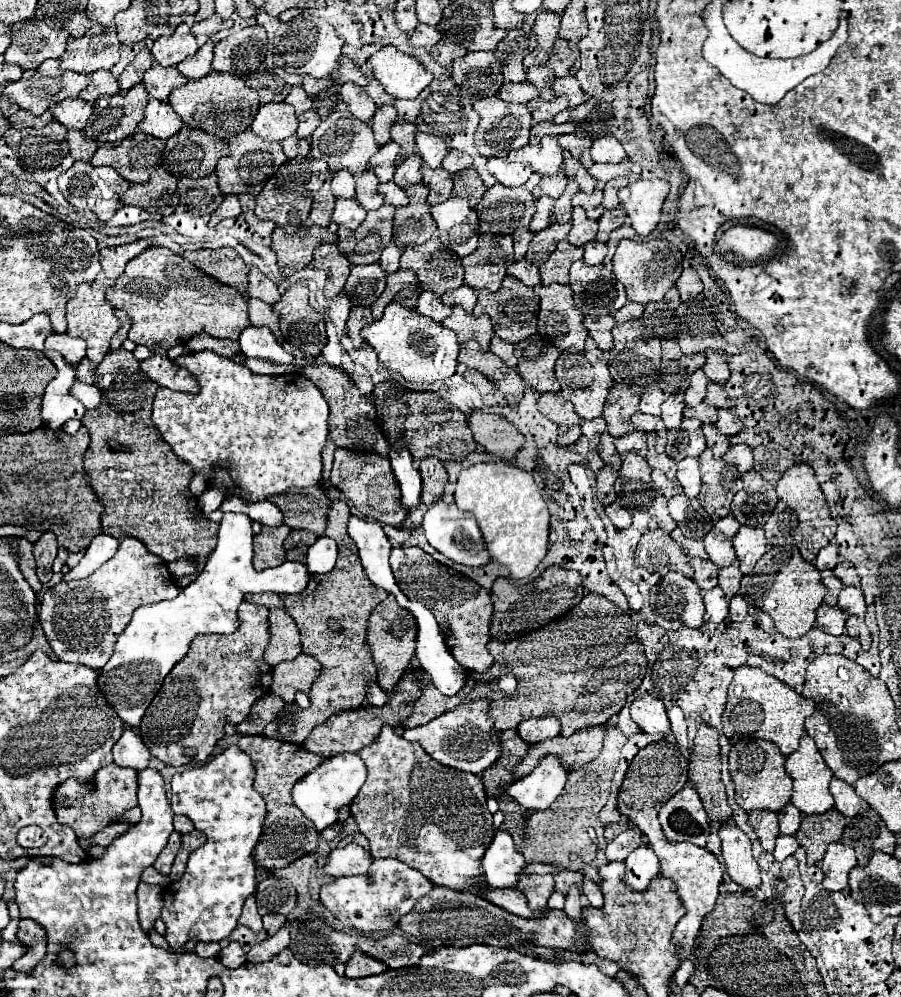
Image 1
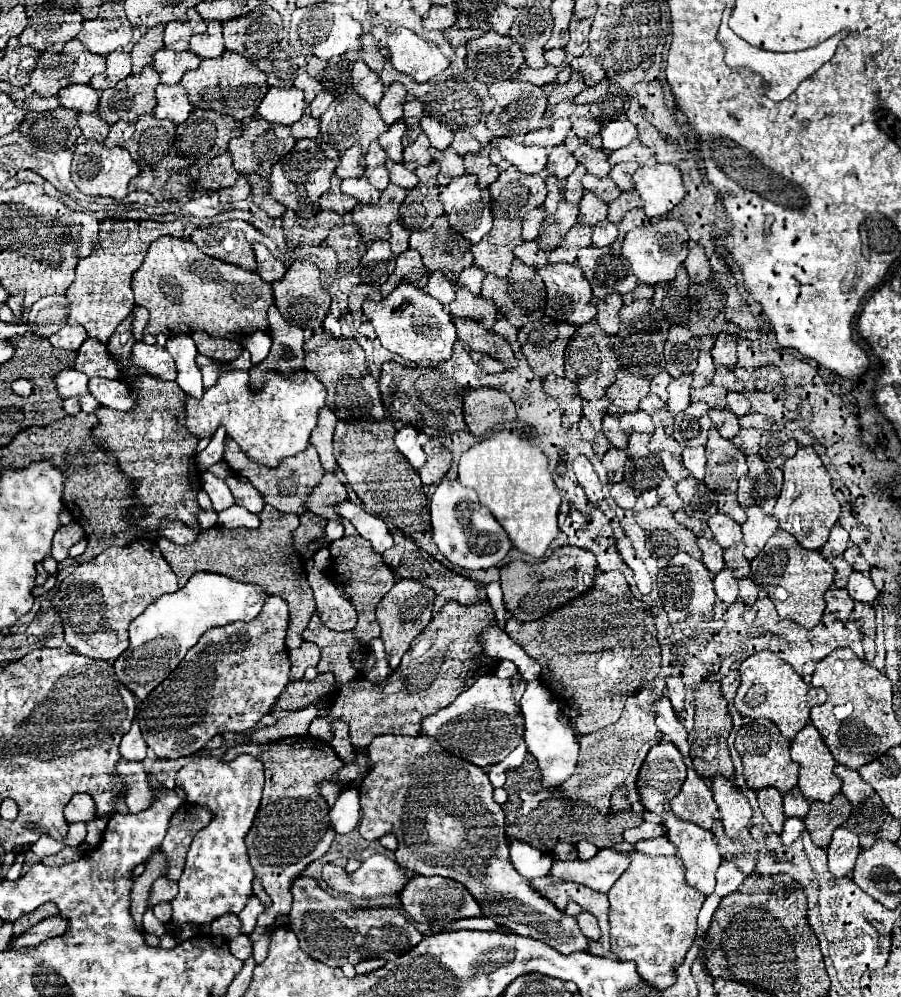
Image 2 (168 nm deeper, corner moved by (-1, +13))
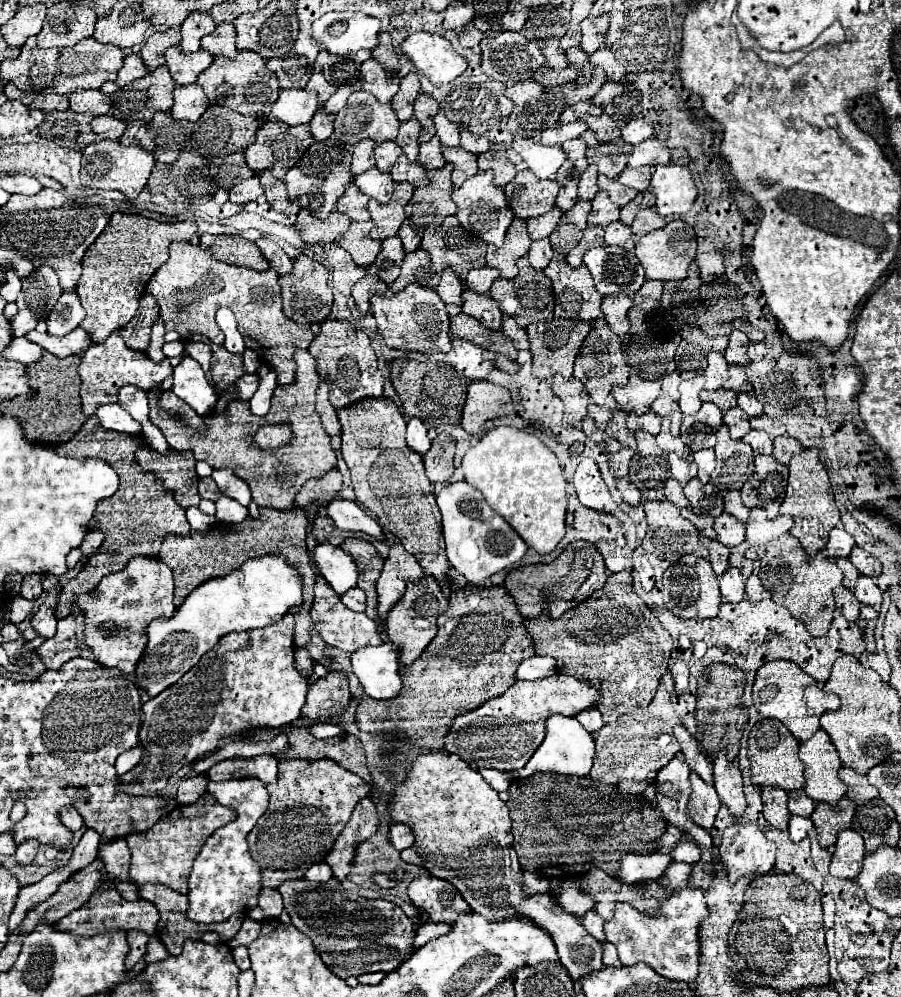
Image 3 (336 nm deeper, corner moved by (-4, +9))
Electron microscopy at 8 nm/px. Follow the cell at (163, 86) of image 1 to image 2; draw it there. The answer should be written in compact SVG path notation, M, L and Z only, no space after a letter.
M159 49L155 53L155 61L153 61L153 67L155 71L161 75L161 83L165 85L175 85L181 81L181 77L191 71L191 69L197 69L201 63L201 57L197 57L195 53L191 51L183 51L183 53L177 53L177 51L169 51L169 49Z

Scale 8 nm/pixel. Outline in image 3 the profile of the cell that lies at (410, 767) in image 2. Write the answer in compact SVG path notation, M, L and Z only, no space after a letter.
M432 751L432 753L420 753L416 755L408 765L406 779L396 785L396 791L390 795L388 801L388 815L392 823L408 825L414 833L412 847L404 849L400 853L404 863L420 865L428 869L430 875L450 881L464 897L464 901L472 907L474 913L486 917L488 921L500 921L510 919L516 915L528 917L534 925L544 929L558 949L558 957L562 965L574 973L574 981L594 969L602 969L602 949L600 943L584 929L584 925L558 905L554 905L554 899L550 893L536 893L526 895L524 891L524 871L518 863L518 855L512 847L512 831L510 831L510 815L506 803L498 799L498 793L484 781L478 769L468 767L462 759L458 759L452 753L446 751Z

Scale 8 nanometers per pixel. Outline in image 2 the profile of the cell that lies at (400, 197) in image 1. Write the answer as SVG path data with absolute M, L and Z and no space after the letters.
M387 161L387 171L391 177L391 183L405 187L405 189L413 189L419 183L419 177L415 175L415 171L409 171L403 163L395 163L395 161Z

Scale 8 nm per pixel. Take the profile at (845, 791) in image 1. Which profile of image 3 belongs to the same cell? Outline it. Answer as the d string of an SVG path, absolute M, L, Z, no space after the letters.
M842 767L842 769L838 771L838 777L848 785L846 797L852 799L856 805L864 805L866 801L878 797L878 789L876 789L876 787L870 787L866 775L856 773L854 769L850 769L850 767Z

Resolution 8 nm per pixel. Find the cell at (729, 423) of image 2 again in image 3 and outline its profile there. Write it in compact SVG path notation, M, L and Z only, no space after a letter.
M738 407L730 409L728 413L724 413L722 421L724 421L724 425L730 429L730 437L732 437L732 439L742 439L742 437L750 431L748 417L746 417L746 413L742 413L742 409L738 409Z

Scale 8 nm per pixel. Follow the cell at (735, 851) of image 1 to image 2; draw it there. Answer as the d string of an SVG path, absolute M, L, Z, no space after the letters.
M715 775L713 779L713 797L719 807L719 815L729 837L739 835L751 821L751 805L747 797L723 775Z

